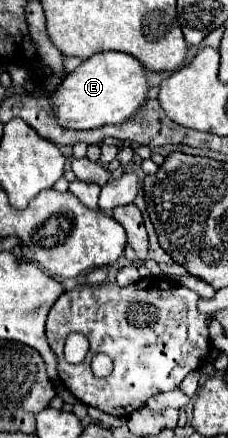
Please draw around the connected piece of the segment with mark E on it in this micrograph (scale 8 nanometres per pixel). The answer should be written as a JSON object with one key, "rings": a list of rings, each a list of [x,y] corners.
{"rings":[[[102,51],[82,61],[62,83],[52,91],[52,111],[60,127],[66,129],[96,129],[108,123],[130,119],[144,103],[148,91],[146,71],[138,59],[128,53]]]}

